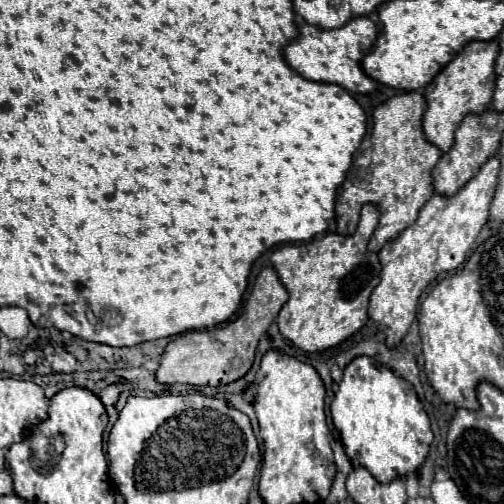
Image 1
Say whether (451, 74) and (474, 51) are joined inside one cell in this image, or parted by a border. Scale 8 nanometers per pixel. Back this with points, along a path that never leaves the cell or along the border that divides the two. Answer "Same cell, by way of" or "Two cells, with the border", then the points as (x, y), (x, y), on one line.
Same cell, by way of (459, 59)

